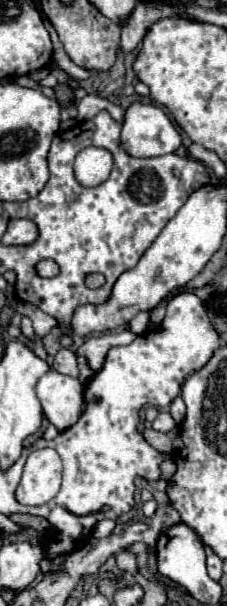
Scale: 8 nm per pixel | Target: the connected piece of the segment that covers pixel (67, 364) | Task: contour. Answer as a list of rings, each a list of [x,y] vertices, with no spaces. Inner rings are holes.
[[[60,349],[56,355],[54,355],[54,363],[52,367],[62,373],[62,375],[68,375],[68,377],[78,377],[78,365],[74,361],[74,353],[70,349]]]

